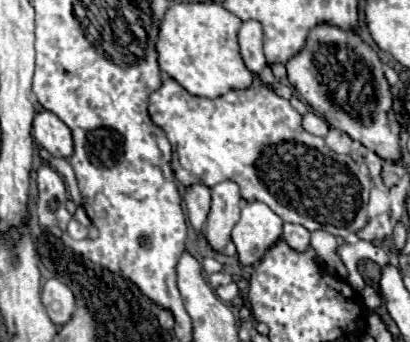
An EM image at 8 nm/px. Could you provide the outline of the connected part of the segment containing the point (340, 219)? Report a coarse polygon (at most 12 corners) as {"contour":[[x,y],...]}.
{"contour":[[259,76],[149,96],[183,186],[235,180],[283,222],[367,224],[369,174]]}

